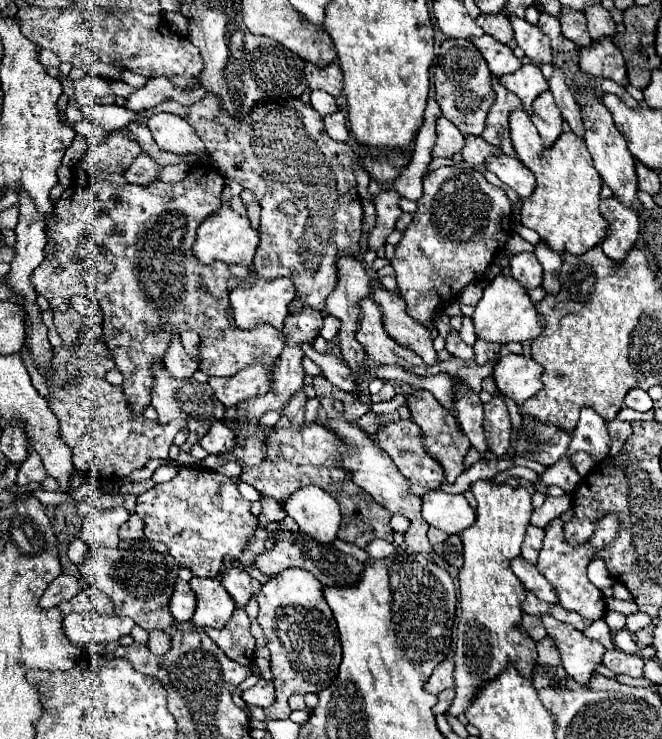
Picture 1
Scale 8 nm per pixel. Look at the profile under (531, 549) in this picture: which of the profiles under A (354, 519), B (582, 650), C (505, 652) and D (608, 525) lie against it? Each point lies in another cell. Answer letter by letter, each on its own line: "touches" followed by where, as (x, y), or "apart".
A: apart
B: apart
C: touches (523, 540)
D: touches (541, 547)

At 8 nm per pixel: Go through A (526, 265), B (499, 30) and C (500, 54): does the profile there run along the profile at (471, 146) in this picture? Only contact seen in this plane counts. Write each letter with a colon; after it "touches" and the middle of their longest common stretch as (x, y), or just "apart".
A: apart
B: apart
C: apart

